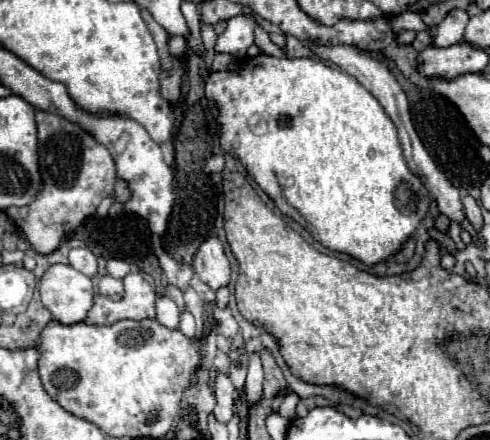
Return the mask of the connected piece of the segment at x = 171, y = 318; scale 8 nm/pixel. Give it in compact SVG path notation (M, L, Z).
M161 295L161 297L155 299L155 313L157 313L155 319L161 325L165 325L169 329L177 329L179 327L179 309L177 309L175 301L171 301L169 297Z

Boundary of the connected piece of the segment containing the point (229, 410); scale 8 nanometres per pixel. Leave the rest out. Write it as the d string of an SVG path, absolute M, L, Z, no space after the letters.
M217 373L215 377L214 395L216 398L213 414L217 421L228 423L233 417L233 383L227 375Z

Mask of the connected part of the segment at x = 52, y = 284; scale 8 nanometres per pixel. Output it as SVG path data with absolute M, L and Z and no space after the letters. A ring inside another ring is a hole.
M55 263L39 279L43 305L63 325L73 325L85 319L93 305L93 281L71 265Z

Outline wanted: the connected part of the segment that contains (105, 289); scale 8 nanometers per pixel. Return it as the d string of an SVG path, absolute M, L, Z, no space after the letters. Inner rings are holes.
M99 277L97 281L97 289L101 295L107 295L111 299L121 299L123 297L123 281L121 279L113 279L113 277Z

